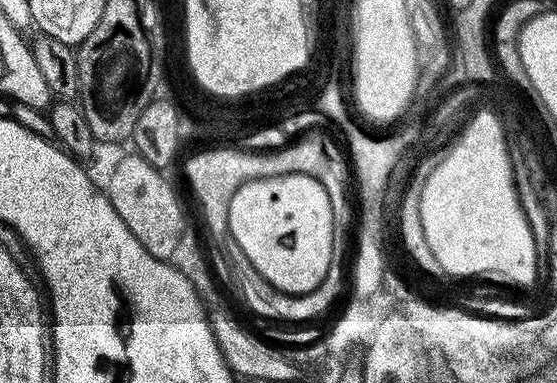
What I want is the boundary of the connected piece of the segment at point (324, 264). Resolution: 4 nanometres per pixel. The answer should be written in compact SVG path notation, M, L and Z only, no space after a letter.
M286 172L261 178L251 178L239 186L230 203L229 235L235 237L267 283L280 292L292 296L302 296L316 292L328 274L329 264L334 259L333 226L336 218L332 214L332 206L328 202L328 190L320 186L320 182L303 172Z

